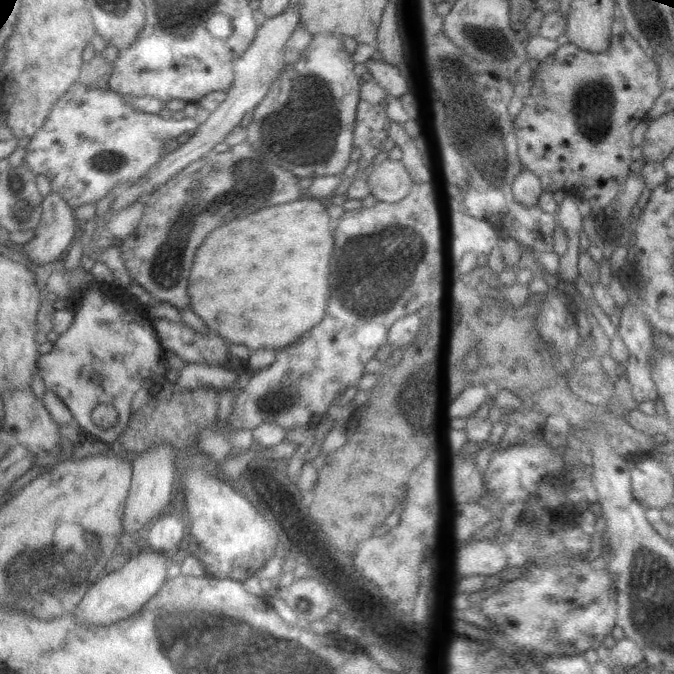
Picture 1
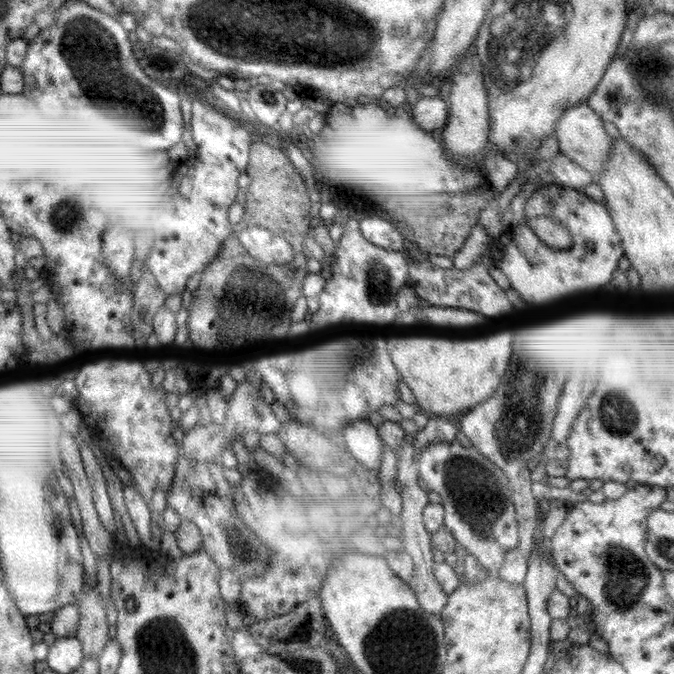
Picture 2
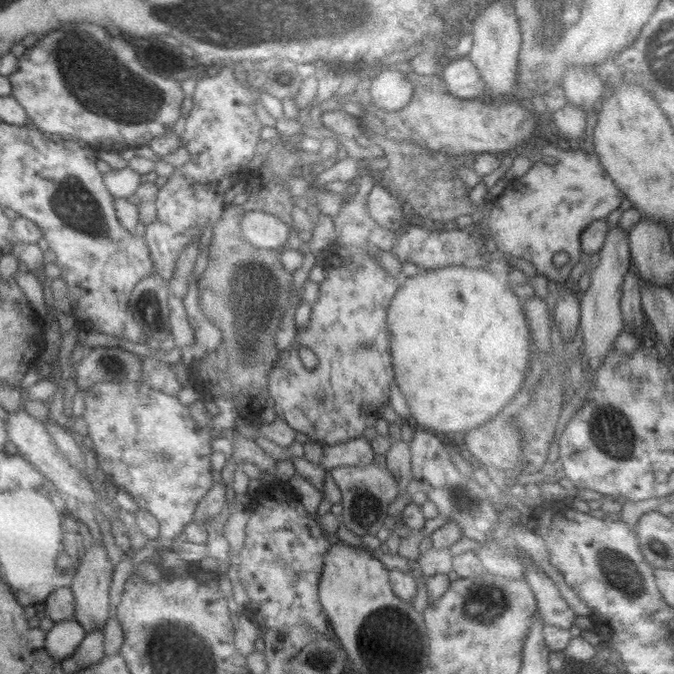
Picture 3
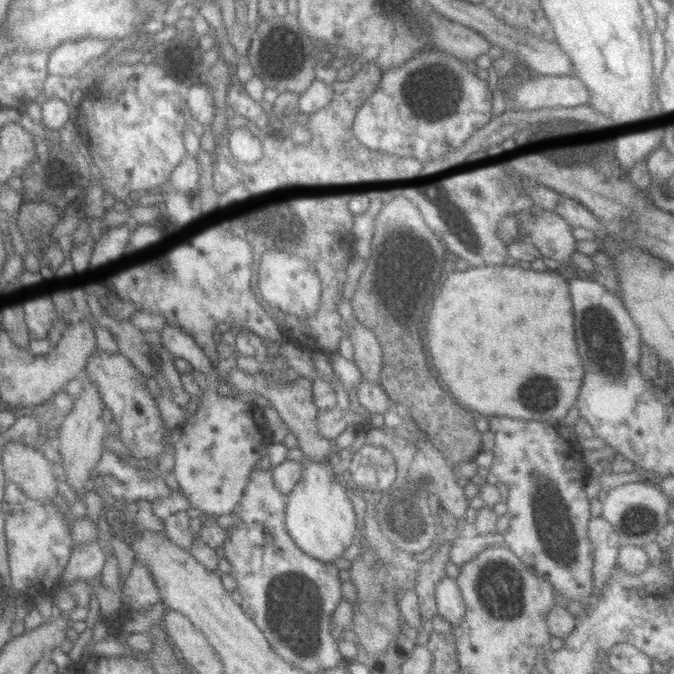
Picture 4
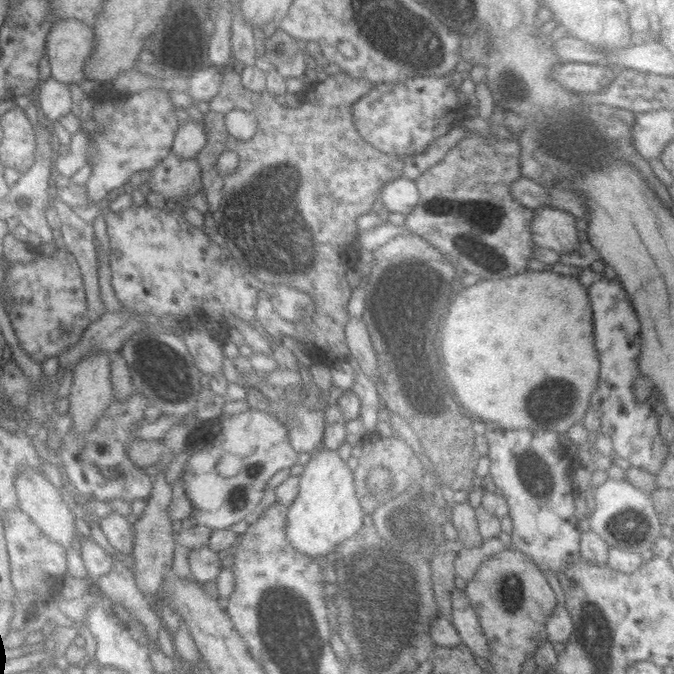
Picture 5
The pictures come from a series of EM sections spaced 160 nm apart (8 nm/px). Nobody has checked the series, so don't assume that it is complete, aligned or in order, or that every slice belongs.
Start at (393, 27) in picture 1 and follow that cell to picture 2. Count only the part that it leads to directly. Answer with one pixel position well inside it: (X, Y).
(416, 540)

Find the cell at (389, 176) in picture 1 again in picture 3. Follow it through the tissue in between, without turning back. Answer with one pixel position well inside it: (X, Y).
(358, 453)

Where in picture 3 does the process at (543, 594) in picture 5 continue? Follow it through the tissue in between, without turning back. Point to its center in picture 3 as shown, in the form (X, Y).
(476, 628)

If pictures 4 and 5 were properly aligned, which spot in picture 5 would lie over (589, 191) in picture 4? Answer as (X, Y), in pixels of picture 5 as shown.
(609, 200)

